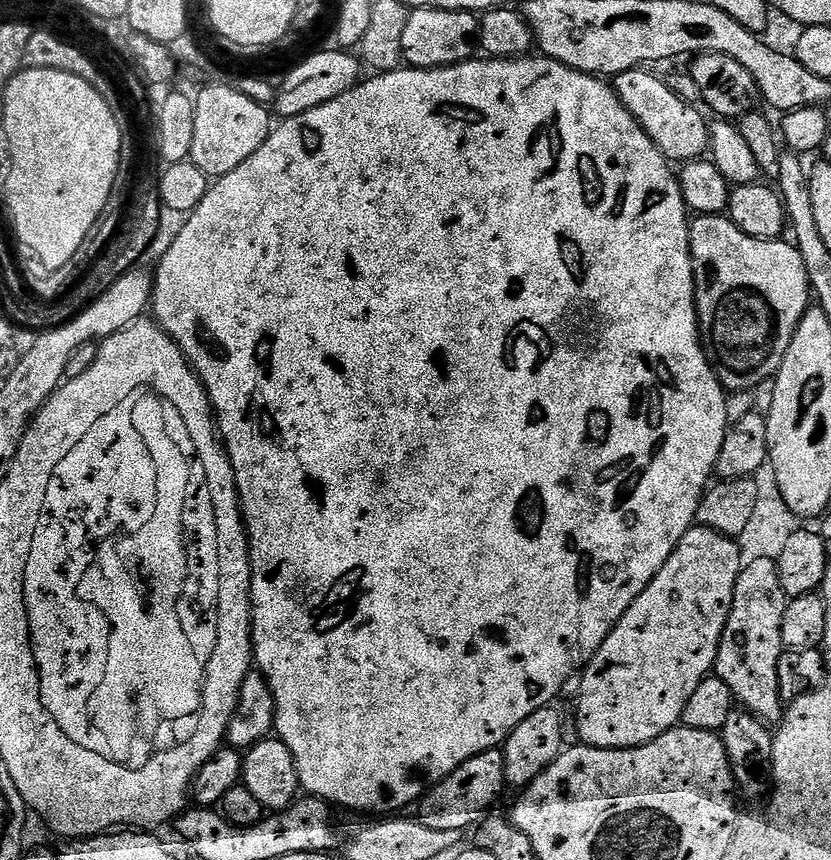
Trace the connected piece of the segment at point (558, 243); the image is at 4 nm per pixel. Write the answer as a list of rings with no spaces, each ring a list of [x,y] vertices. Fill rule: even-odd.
[[[529,54],[529,55],[526,55],[526,56],[521,56],[521,57],[519,57],[519,58],[513,58],[513,59],[511,59],[511,60],[498,60],[498,59],[495,59],[495,58],[483,58],[483,59],[484,59],[484,60],[479,60],[479,58],[473,58],[473,59],[471,59],[471,60],[464,60],[464,61],[463,61],[463,62],[461,62],[461,63],[460,63],[460,64],[451,64],[451,65],[450,65],[450,66],[446,66],[446,67],[445,67],[445,68],[413,68],[413,67],[411,67],[411,66],[399,66],[399,67],[396,67],[396,68],[395,68],[395,69],[393,69],[393,70],[392,70],[392,71],[381,71],[381,72],[380,72],[380,73],[379,73],[379,74],[372,74],[372,75],[370,75],[370,76],[372,76],[372,77],[370,77],[370,78],[369,78],[369,80],[367,80],[367,78],[364,78],[364,79],[361,79],[361,80],[360,80],[360,81],[359,81],[359,83],[357,83],[357,85],[356,85],[356,87],[355,87],[355,88],[352,88],[352,89],[351,89],[351,90],[350,90],[350,91],[348,91],[348,92],[347,92],[347,93],[346,93],[346,94],[342,94],[342,95],[341,95],[341,96],[339,96],[339,97],[338,97],[338,98],[334,98],[334,99],[333,99],[333,100],[331,100],[331,101],[330,101],[330,102],[326,102],[326,103],[325,103],[325,104],[323,104],[323,105],[322,105],[322,106],[318,106],[318,107],[317,107],[317,108],[315,108],[315,109],[314,109],[314,110],[306,110],[306,114],[298,114],[298,115],[297,115],[297,116],[290,116],[290,117],[287,117],[287,119],[285,119],[285,120],[284,120],[284,121],[283,121],[283,122],[280,122],[280,125],[278,125],[278,126],[277,126],[277,128],[276,128],[276,125],[275,125],[275,127],[273,127],[273,128],[272,128],[272,129],[271,129],[271,131],[269,131],[269,134],[268,134],[268,137],[267,137],[267,138],[266,138],[266,142],[265,142],[265,143],[264,143],[264,144],[263,144],[263,146],[261,146],[261,147],[260,147],[260,149],[258,149],[258,151],[256,151],[256,152],[255,152],[255,153],[254,153],[254,154],[250,154],[250,158],[246,158],[246,162],[242,162],[242,166],[238,166],[238,170],[230,170],[230,174],[226,174],[226,175],[225,175],[225,176],[221,176],[221,177],[219,177],[219,179],[217,179],[217,180],[216,180],[216,181],[215,181],[215,183],[213,183],[213,184],[212,184],[212,185],[211,185],[211,187],[209,187],[209,189],[208,189],[208,192],[207,192],[207,193],[206,193],[206,195],[205,195],[205,196],[204,196],[204,197],[203,197],[203,198],[202,198],[202,202],[198,202],[198,206],[197,206],[197,207],[196,207],[196,208],[195,208],[195,210],[194,210],[194,211],[193,211],[193,212],[190,212],[190,213],[187,213],[187,216],[186,216],[186,219],[185,219],[185,220],[188,220],[188,221],[186,221],[186,222],[185,222],[185,224],[184,224],[184,225],[182,225],[182,226],[181,226],[181,228],[180,228],[180,233],[178,233],[178,234],[177,234],[177,236],[176,236],[176,237],[174,237],[174,238],[173,238],[173,240],[172,240],[172,245],[170,245],[170,246],[169,246],[169,248],[168,248],[168,249],[166,249],[166,250],[165,250],[165,252],[164,252],[164,257],[162,257],[162,258],[161,258],[161,260],[160,260],[160,265],[158,265],[158,266],[157,266],[157,268],[154,268],[154,279],[153,279],[153,282],[152,282],[152,302],[151,302],[151,305],[150,305],[150,312],[151,312],[151,315],[152,315],[152,316],[153,316],[153,317],[154,317],[154,319],[155,319],[155,321],[156,321],[156,323],[157,323],[157,324],[159,324],[159,325],[160,325],[160,327],[161,327],[161,328],[163,328],[163,330],[164,330],[164,332],[165,332],[165,334],[167,334],[167,335],[168,335],[168,336],[171,336],[171,338],[172,338],[172,340],[173,340],[173,341],[174,341],[174,342],[175,342],[175,343],[176,343],[176,345],[178,345],[178,346],[179,346],[179,348],[180,348],[180,349],[182,349],[182,350],[183,350],[183,352],[184,352],[184,357],[185,357],[185,358],[187,358],[187,359],[188,359],[188,362],[189,362],[189,364],[191,364],[191,365],[192,365],[192,368],[193,368],[193,370],[195,370],[195,372],[196,372],[196,376],[197,376],[197,378],[198,378],[198,379],[199,379],[199,380],[201,380],[201,382],[202,382],[202,383],[203,383],[203,384],[204,384],[204,389],[206,389],[206,391],[208,391],[208,401],[210,401],[210,402],[211,402],[211,403],[212,403],[212,410],[213,410],[213,413],[214,413],[214,415],[215,415],[215,418],[216,418],[216,427],[217,427],[217,429],[218,429],[218,435],[219,435],[219,437],[220,437],[220,439],[221,439],[221,441],[222,441],[222,443],[223,443],[223,445],[224,445],[224,451],[225,451],[225,452],[227,452],[227,453],[228,453],[228,461],[229,461],[229,462],[230,462],[230,466],[231,466],[231,467],[232,467],[232,469],[233,469],[233,470],[234,470],[234,482],[235,482],[235,483],[236,483],[236,489],[237,489],[237,490],[238,490],[238,494],[239,494],[239,495],[240,495],[240,513],[242,513],[242,515],[243,515],[243,516],[244,516],[244,528],[245,528],[245,530],[247,530],[247,532],[248,532],[248,553],[249,553],[249,554],[250,554],[250,570],[251,570],[251,571],[252,571],[252,659],[253,659],[253,661],[254,661],[254,664],[255,664],[255,667],[256,667],[256,668],[257,668],[257,669],[258,669],[258,670],[259,670],[259,671],[260,671],[260,672],[261,672],[261,674],[263,674],[263,675],[264,675],[264,677],[265,677],[265,678],[266,678],[266,682],[267,682],[267,683],[268,683],[268,685],[269,685],[269,686],[270,686],[270,690],[271,690],[271,691],[272,691],[272,693],[273,693],[273,694],[274,694],[274,702],[275,702],[275,703],[276,703],[276,727],[275,727],[275,729],[274,729],[274,732],[275,732],[275,735],[276,735],[276,736],[277,736],[277,737],[279,737],[279,739],[281,739],[281,740],[283,740],[283,741],[284,741],[284,744],[285,744],[285,745],[286,745],[286,746],[287,746],[287,748],[288,748],[288,749],[289,749],[289,750],[290,750],[290,754],[291,754],[291,755],[292,755],[292,757],[293,757],[293,758],[294,758],[294,762],[295,762],[295,763],[296,763],[296,769],[297,769],[297,770],[298,770],[298,778],[299,778],[299,779],[300,779],[300,786],[301,786],[301,789],[303,789],[303,791],[304,791],[304,792],[305,792],[305,793],[307,793],[307,795],[308,795],[308,796],[309,796],[309,797],[312,797],[312,798],[319,798],[319,799],[321,799],[321,800],[323,800],[323,801],[325,801],[325,802],[327,802],[327,803],[328,803],[328,804],[329,804],[329,805],[332,805],[332,806],[337,806],[337,805],[336,805],[336,804],[341,804],[341,806],[342,806],[342,807],[344,807],[344,808],[353,808],[353,810],[354,810],[354,811],[356,811],[356,812],[376,812],[376,813],[372,813],[372,814],[396,814],[396,813],[399,813],[399,812],[400,812],[400,811],[401,811],[401,810],[404,810],[404,807],[406,807],[406,806],[407,806],[407,804],[412,804],[412,803],[413,803],[413,804],[412,804],[412,805],[415,805],[415,804],[416,804],[416,803],[417,803],[417,801],[419,801],[419,800],[420,800],[420,799],[421,799],[421,797],[423,797],[423,795],[424,795],[424,793],[425,793],[425,791],[426,791],[426,788],[425,788],[425,786],[431,786],[431,785],[434,785],[434,784],[436,784],[436,783],[438,783],[438,781],[440,781],[440,780],[445,780],[445,779],[446,779],[446,778],[447,778],[447,777],[448,777],[448,776],[449,776],[449,775],[450,775],[450,774],[451,774],[451,772],[453,772],[453,771],[454,771],[454,770],[458,770],[458,766],[462,766],[462,762],[466,762],[466,761],[467,761],[467,760],[469,760],[469,759],[470,759],[470,758],[474,758],[474,757],[475,757],[475,756],[477,756],[477,755],[478,755],[478,754],[482,754],[482,753],[483,753],[483,752],[485,752],[485,751],[486,751],[486,750],[490,750],[490,749],[491,749],[491,748],[500,748],[500,747],[501,747],[501,745],[503,745],[503,743],[504,743],[504,741],[505,741],[505,740],[507,740],[507,738],[508,738],[508,733],[509,733],[509,732],[512,732],[512,731],[513,731],[513,730],[515,730],[515,729],[516,729],[516,727],[518,727],[518,726],[519,726],[519,724],[521,724],[521,723],[522,723],[522,722],[526,722],[526,718],[530,718],[530,714],[534,714],[534,713],[535,713],[535,712],[536,712],[536,711],[537,711],[537,710],[539,710],[539,708],[546,708],[546,707],[549,707],[549,705],[551,705],[551,704],[552,704],[552,703],[553,703],[553,701],[552,701],[552,699],[554,699],[554,698],[555,698],[555,696],[556,696],[556,695],[558,695],[558,694],[559,694],[559,692],[560,692],[560,691],[562,691],[562,690],[563,690],[563,688],[564,688],[564,683],[566,683],[566,682],[567,682],[567,680],[568,680],[568,679],[570,679],[570,678],[571,678],[571,676],[572,676],[572,675],[574,675],[574,676],[573,676],[573,677],[575,677],[575,676],[576,676],[576,675],[577,675],[577,673],[579,673],[579,672],[580,672],[580,671],[581,671],[581,669],[583,669],[583,667],[584,667],[584,665],[586,665],[586,664],[588,664],[588,663],[590,663],[590,662],[591,662],[591,660],[592,660],[592,655],[593,655],[593,654],[594,654],[594,653],[596,653],[596,651],[598,651],[598,650],[599,650],[599,649],[600,649],[600,647],[601,647],[601,646],[602,646],[602,642],[606,642],[606,638],[607,638],[607,637],[608,637],[608,635],[609,635],[609,634],[610,634],[610,630],[614,630],[614,626],[615,626],[615,625],[616,625],[616,624],[617,624],[617,622],[619,622],[619,621],[620,621],[620,619],[621,619],[621,618],[622,618],[622,614],[626,614],[626,610],[630,610],[630,606],[631,606],[631,605],[632,605],[632,602],[633,602],[633,600],[634,600],[634,598],[636,598],[636,597],[637,597],[637,596],[638,596],[638,594],[642,594],[642,590],[646,590],[646,586],[650,586],[650,582],[651,582],[651,581],[652,581],[652,579],[653,579],[653,577],[655,577],[655,576],[656,576],[656,575],[657,575],[657,573],[659,573],[659,572],[660,572],[660,571],[661,571],[661,570],[662,570],[662,566],[666,566],[666,562],[667,562],[667,561],[668,561],[668,559],[669,559],[669,558],[670,558],[670,554],[674,554],[674,550],[675,550],[675,549],[676,549],[676,547],[677,547],[677,546],[678,546],[678,542],[682,542],[682,538],[683,538],[683,537],[684,537],[684,536],[685,536],[685,535],[686,535],[686,534],[687,534],[687,533],[688,533],[688,531],[689,531],[689,530],[691,530],[691,528],[693,528],[693,527],[694,527],[694,525],[695,525],[695,524],[696,524],[696,515],[697,515],[697,514],[698,514],[698,506],[699,506],[699,505],[700,505],[700,504],[701,504],[701,502],[703,502],[703,501],[704,501],[704,493],[705,493],[705,492],[707,492],[707,491],[708,491],[708,489],[709,489],[709,487],[710,487],[710,481],[711,481],[711,480],[712,480],[712,479],[713,479],[713,476],[714,476],[714,473],[715,473],[715,470],[716,470],[716,463],[717,463],[717,462],[718,462],[718,454],[719,454],[719,453],[720,453],[720,451],[721,451],[721,450],[722,450],[722,442],[723,442],[723,441],[724,441],[724,439],[725,439],[725,438],[726,438],[726,434],[727,434],[727,433],[728,433],[728,430],[729,430],[729,427],[730,427],[730,421],[729,421],[729,418],[728,418],[728,398],[729,398],[729,393],[728,393],[728,392],[727,392],[727,391],[726,391],[726,389],[725,389],[725,387],[724,387],[724,385],[723,385],[723,384],[721,384],[721,383],[720,383],[720,379],[719,379],[719,378],[717,378],[717,376],[716,376],[716,372],[715,372],[715,371],[714,371],[714,369],[712,369],[712,367],[711,367],[711,366],[710,366],[710,362],[709,362],[709,361],[708,361],[708,359],[707,359],[707,358],[706,358],[706,354],[705,354],[705,353],[704,353],[704,347],[703,347],[703,346],[702,346],[702,342],[701,342],[701,341],[700,341],[700,323],[699,323],[699,322],[698,322],[698,314],[697,314],[697,313],[696,313],[696,283],[695,283],[695,282],[694,282],[694,266],[693,266],[693,265],[692,265],[692,251],[691,251],[691,250],[690,250],[690,211],[689,211],[689,209],[688,209],[688,206],[687,206],[687,203],[686,203],[686,202],[685,202],[685,201],[684,201],[684,200],[683,200],[683,192],[682,192],[682,190],[681,190],[681,189],[680,189],[680,177],[679,177],[679,175],[677,175],[677,173],[676,173],[676,172],[675,172],[675,171],[674,171],[674,170],[673,170],[673,173],[672,173],[672,168],[673,168],[673,165],[672,165],[672,164],[671,164],[671,163],[670,163],[670,162],[669,162],[669,161],[668,161],[668,159],[667,159],[667,158],[666,158],[666,157],[664,157],[664,156],[663,156],[663,155],[662,155],[662,153],[660,153],[660,151],[659,151],[659,150],[658,150],[658,146],[654,146],[654,142],[653,142],[653,141],[652,141],[652,139],[650,139],[650,138],[649,138],[649,136],[648,136],[648,135],[647,135],[647,134],[646,134],[646,130],[642,130],[642,126],[641,126],[641,125],[640,125],[640,124],[639,124],[639,123],[638,123],[638,121],[636,121],[636,119],[635,119],[635,118],[634,118],[634,114],[630,114],[630,110],[626,110],[626,106],[625,106],[625,105],[624,105],[624,103],[622,103],[622,101],[621,101],[621,100],[620,100],[620,99],[619,99],[619,98],[618,98],[618,94],[617,94],[617,93],[616,93],[616,89],[615,89],[615,87],[613,87],[613,85],[612,85],[612,84],[611,84],[611,83],[609,83],[609,81],[608,81],[608,80],[607,80],[607,79],[604,79],[604,78],[601,78],[601,77],[599,77],[599,76],[593,76],[593,75],[592,75],[592,73],[591,73],[591,72],[579,72],[579,71],[578,71],[578,70],[574,70],[574,69],[573,69],[573,68],[571,68],[571,67],[570,67],[570,66],[566,66],[566,65],[565,65],[565,64],[563,64],[563,63],[562,63],[562,62],[558,62],[558,61],[557,61],[557,60],[549,60],[549,59],[548,59],[548,57],[547,57],[547,56],[545,56],[545,55],[543,55],[543,54]]]

